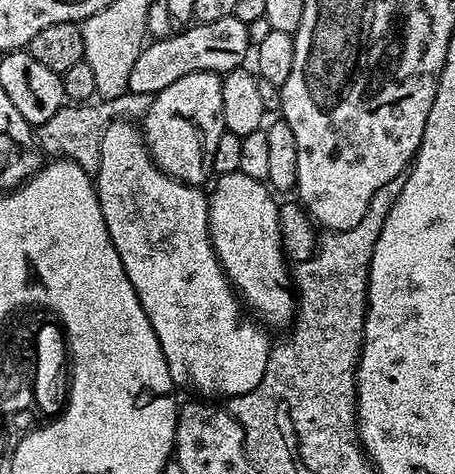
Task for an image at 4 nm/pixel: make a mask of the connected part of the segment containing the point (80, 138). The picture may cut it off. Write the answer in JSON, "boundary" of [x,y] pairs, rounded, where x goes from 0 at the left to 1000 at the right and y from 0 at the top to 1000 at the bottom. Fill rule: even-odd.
{"boundary":[[[277,192],[240,211],[215,209],[204,219],[141,222],[77,274],[84,314],[105,331],[134,331],[165,342],[185,363],[211,365],[218,346],[224,283],[255,251],[310,253],[332,228],[341,203]]]}

